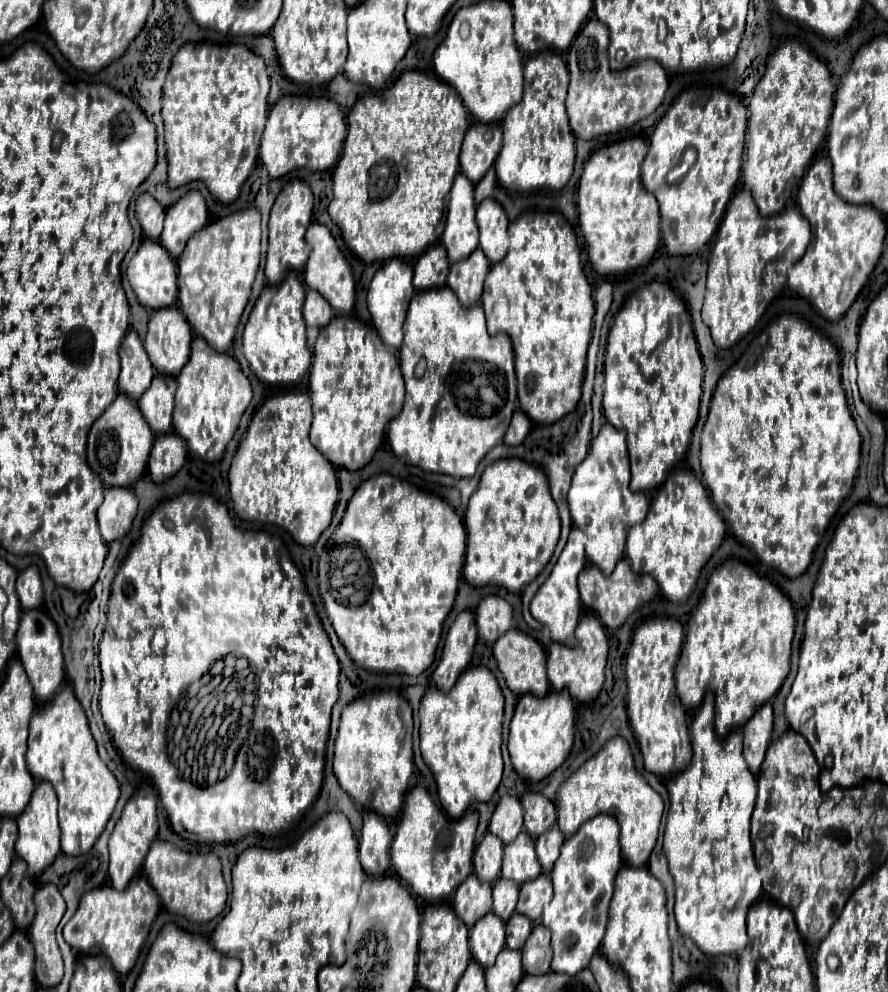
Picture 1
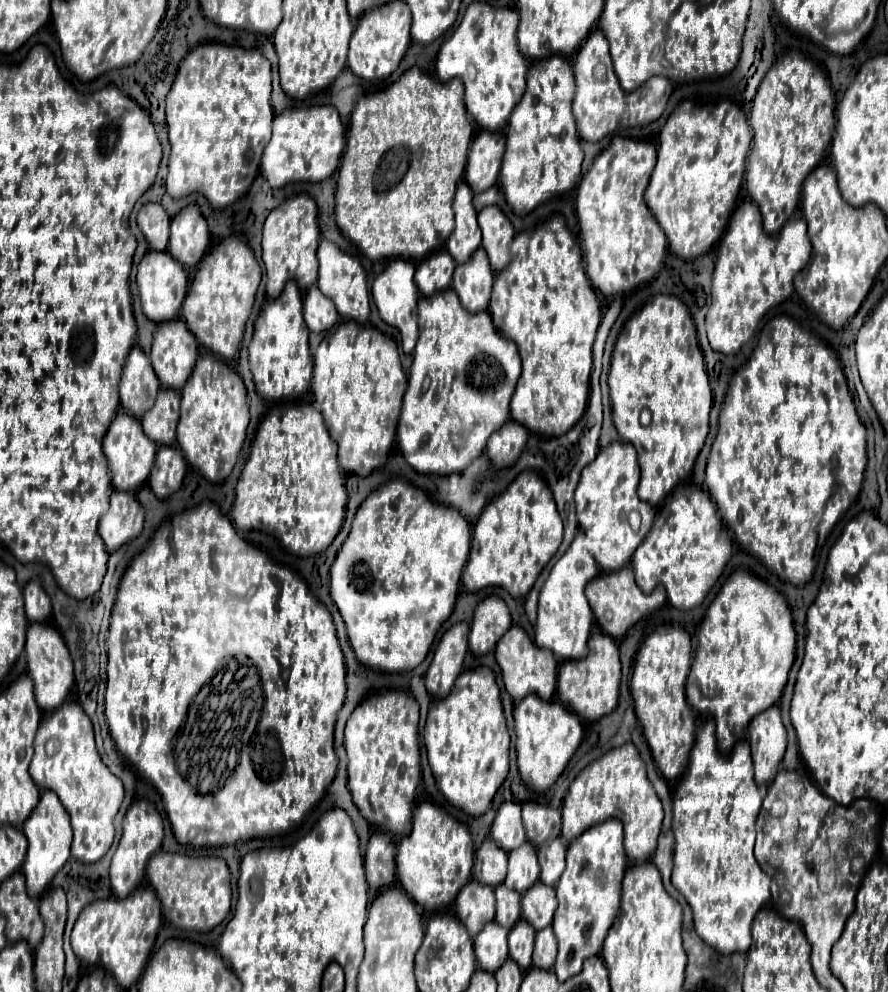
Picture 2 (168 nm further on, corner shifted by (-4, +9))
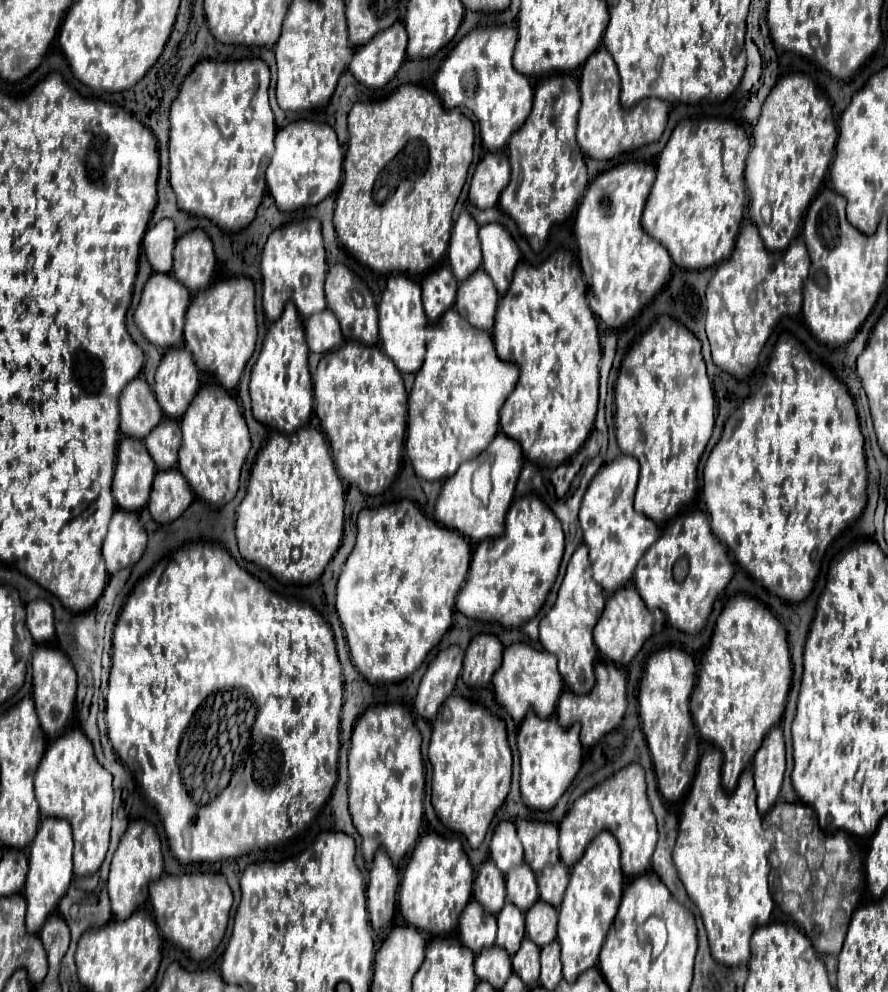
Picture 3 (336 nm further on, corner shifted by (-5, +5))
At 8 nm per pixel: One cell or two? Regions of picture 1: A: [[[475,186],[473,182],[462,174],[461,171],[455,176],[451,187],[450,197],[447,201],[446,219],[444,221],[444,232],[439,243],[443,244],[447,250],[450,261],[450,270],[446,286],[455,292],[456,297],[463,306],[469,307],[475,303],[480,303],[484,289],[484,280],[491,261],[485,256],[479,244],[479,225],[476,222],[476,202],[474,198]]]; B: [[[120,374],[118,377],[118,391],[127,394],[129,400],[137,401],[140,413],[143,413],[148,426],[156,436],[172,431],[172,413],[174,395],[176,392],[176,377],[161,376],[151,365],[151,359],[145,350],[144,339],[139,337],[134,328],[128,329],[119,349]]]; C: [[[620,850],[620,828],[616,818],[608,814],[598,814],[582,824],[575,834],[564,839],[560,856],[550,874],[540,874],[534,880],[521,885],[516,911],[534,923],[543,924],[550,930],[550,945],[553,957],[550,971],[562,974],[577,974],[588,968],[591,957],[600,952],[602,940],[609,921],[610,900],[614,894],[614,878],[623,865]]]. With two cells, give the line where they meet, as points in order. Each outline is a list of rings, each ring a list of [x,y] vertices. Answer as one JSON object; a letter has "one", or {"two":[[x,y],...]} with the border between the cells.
{"A":{"two":[[477,247],[465,257],[450,263]]},"B":{"two":[[156,373],[147,387],[137,401]]},"C":{"two":[[550,874],[553,893],[542,910],[539,921]]}}

